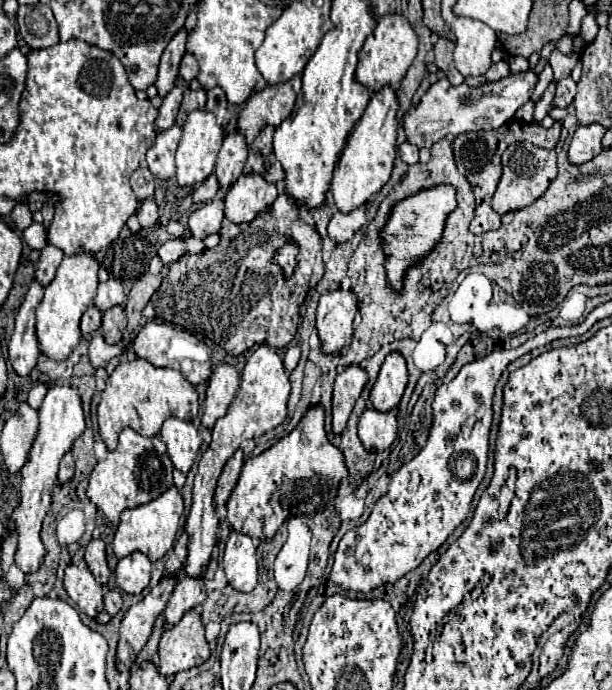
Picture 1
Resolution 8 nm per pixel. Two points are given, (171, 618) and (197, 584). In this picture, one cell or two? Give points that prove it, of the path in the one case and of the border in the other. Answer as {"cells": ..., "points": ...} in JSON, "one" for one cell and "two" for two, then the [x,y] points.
{"cells":"one","points":[[185,605]]}

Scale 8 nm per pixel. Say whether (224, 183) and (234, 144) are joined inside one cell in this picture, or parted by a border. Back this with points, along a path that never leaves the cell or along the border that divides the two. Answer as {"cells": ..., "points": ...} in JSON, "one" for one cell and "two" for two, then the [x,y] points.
{"cells":"one","points":[[226,177],[237,156]]}

